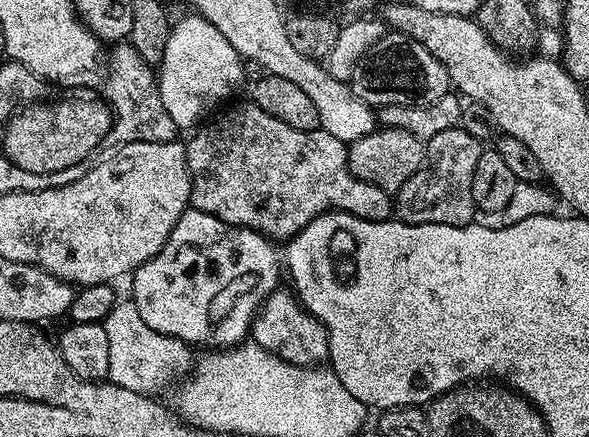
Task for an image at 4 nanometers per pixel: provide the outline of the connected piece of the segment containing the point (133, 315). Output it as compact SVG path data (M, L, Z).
M117 301L111 308L110 314L102 321L106 336L109 341L109 371L108 380L123 389L134 390L135 393L144 395L155 395L168 387L172 382L177 383L184 374L185 376L193 369L194 355L189 345L182 339L176 339L170 335L158 334L147 320L147 317L140 312L139 308L132 302Z

